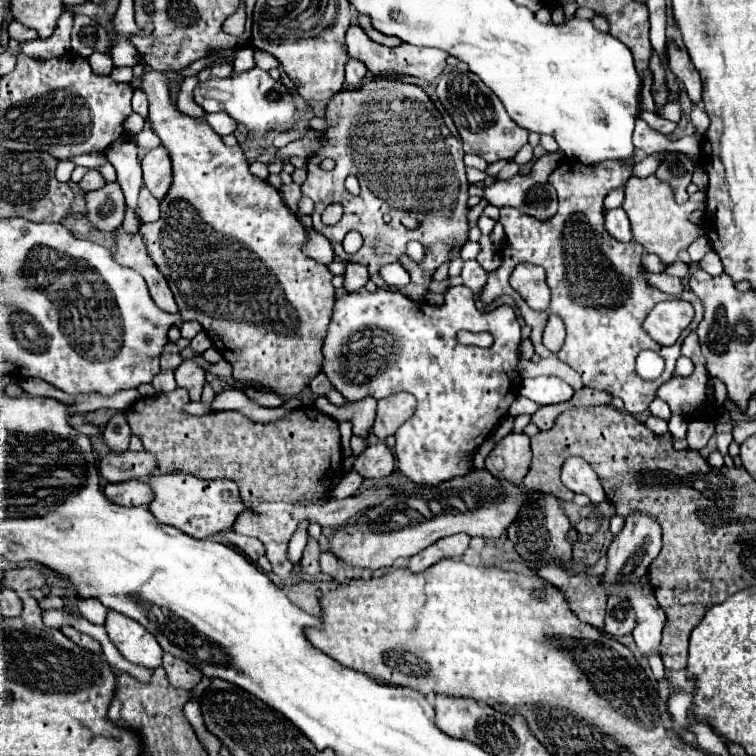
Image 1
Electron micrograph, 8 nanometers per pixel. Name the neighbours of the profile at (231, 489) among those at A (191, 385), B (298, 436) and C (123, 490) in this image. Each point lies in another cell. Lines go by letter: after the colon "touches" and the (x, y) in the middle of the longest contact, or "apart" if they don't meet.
A: apart
B: touches (209, 479)
C: touches (153, 492)

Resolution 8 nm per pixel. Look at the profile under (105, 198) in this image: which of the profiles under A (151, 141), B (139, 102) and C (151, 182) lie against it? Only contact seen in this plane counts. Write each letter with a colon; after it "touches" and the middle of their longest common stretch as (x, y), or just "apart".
A: apart
B: apart
C: apart

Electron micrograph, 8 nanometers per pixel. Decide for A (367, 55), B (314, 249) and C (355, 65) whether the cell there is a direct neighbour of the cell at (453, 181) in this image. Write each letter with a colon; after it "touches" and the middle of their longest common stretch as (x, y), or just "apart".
A: touches (385, 77)
B: touches (323, 235)
C: touches (358, 87)

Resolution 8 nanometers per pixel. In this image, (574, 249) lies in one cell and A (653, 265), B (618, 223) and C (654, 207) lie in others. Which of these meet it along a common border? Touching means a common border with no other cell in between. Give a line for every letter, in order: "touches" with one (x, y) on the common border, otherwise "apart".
A: touches (640, 260)
B: touches (609, 233)
C: touches (639, 243)

